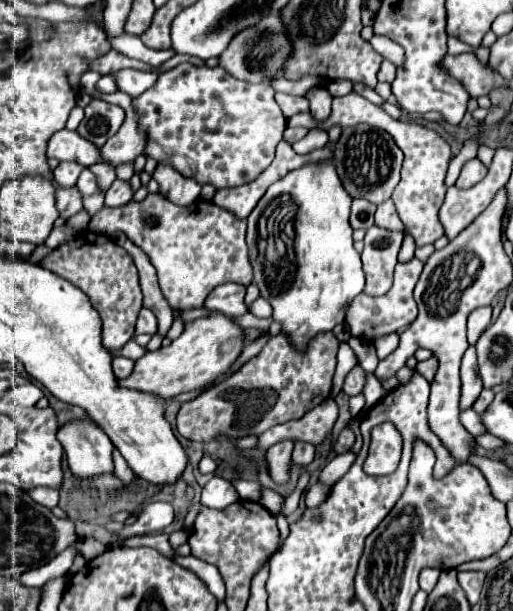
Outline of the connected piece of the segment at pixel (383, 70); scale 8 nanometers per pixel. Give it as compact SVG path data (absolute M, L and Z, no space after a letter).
M384 61L380 65L380 71L378 71L378 81L386 81L386 83L392 83L394 81L394 75L396 75L396 67L390 63L390 61Z

